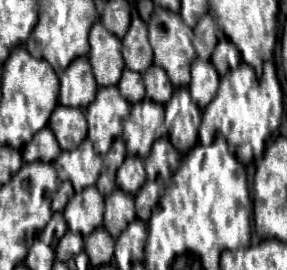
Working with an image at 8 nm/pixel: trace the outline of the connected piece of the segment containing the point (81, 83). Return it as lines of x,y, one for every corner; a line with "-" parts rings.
78,58
70,68
66,68
60,76
60,104
86,108
98,92
98,84
92,74
92,66
88,58

